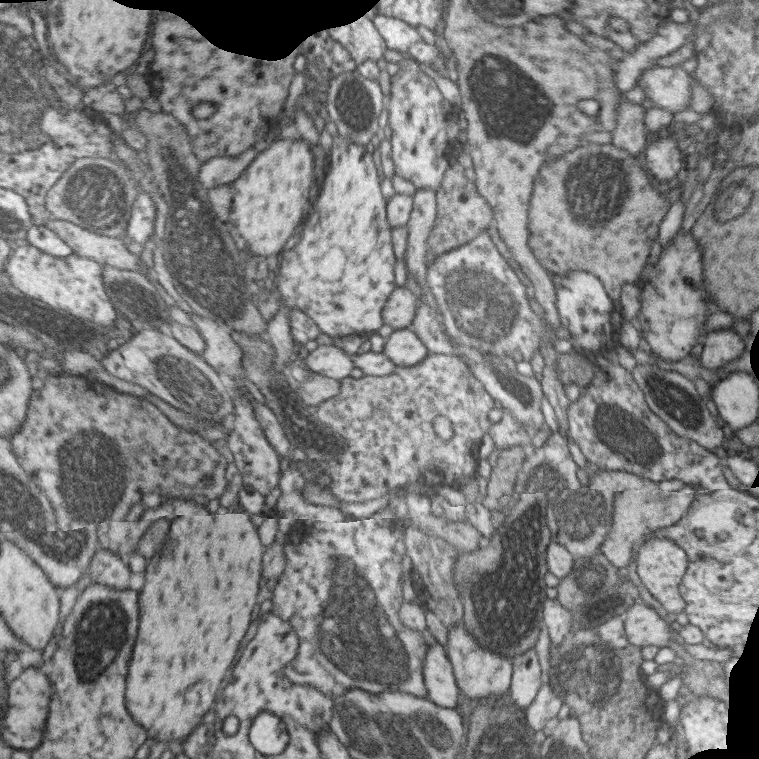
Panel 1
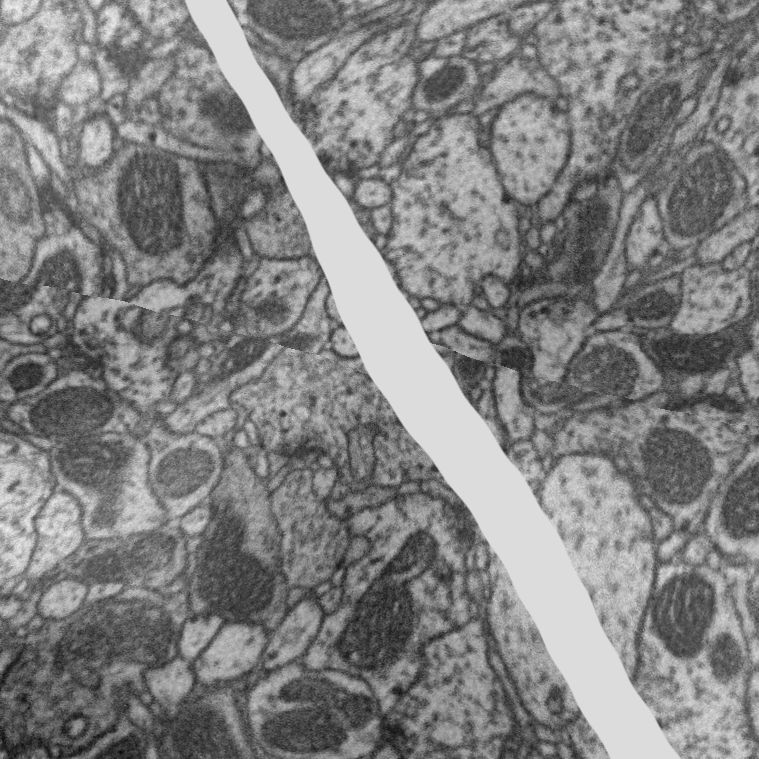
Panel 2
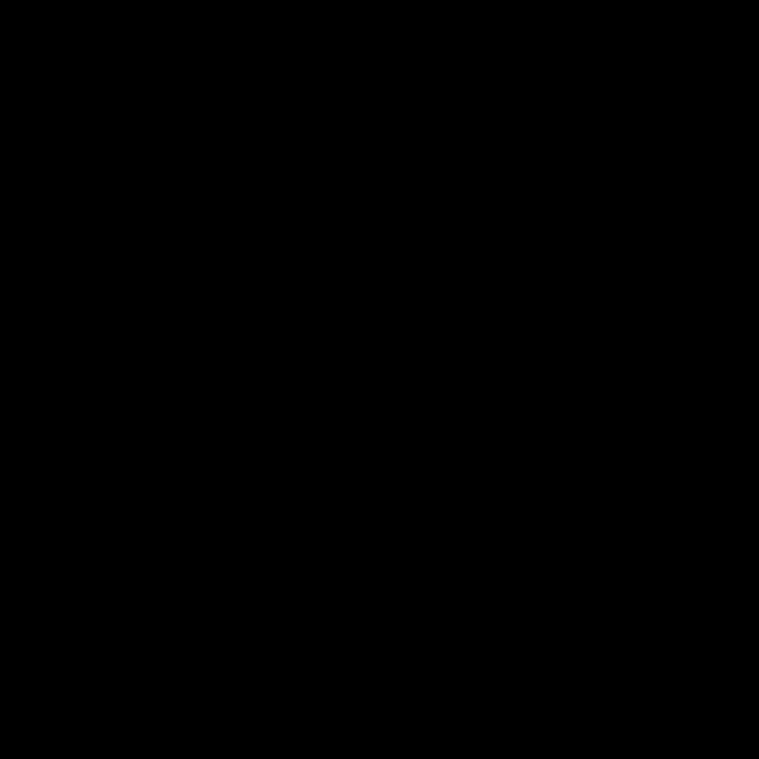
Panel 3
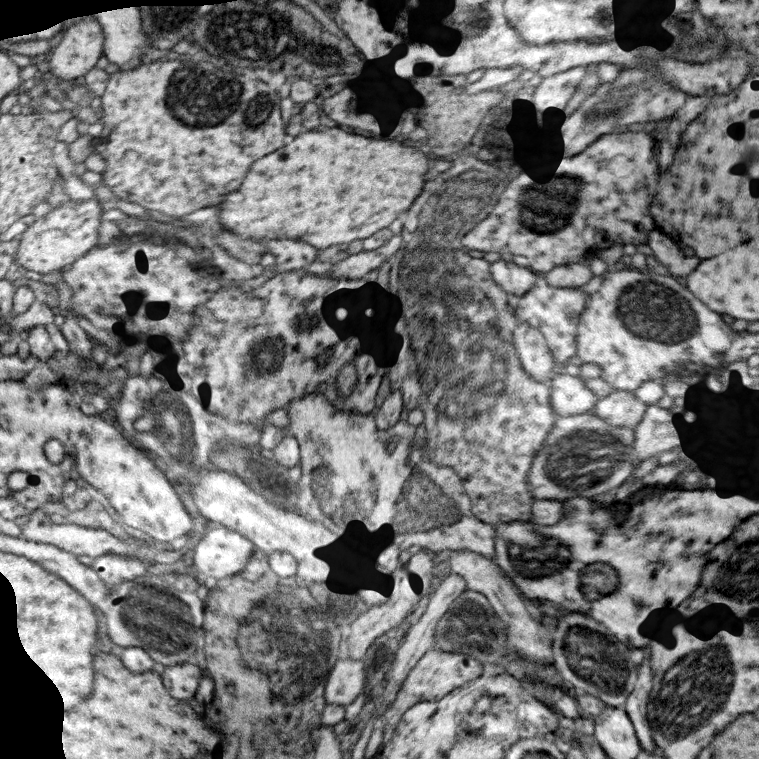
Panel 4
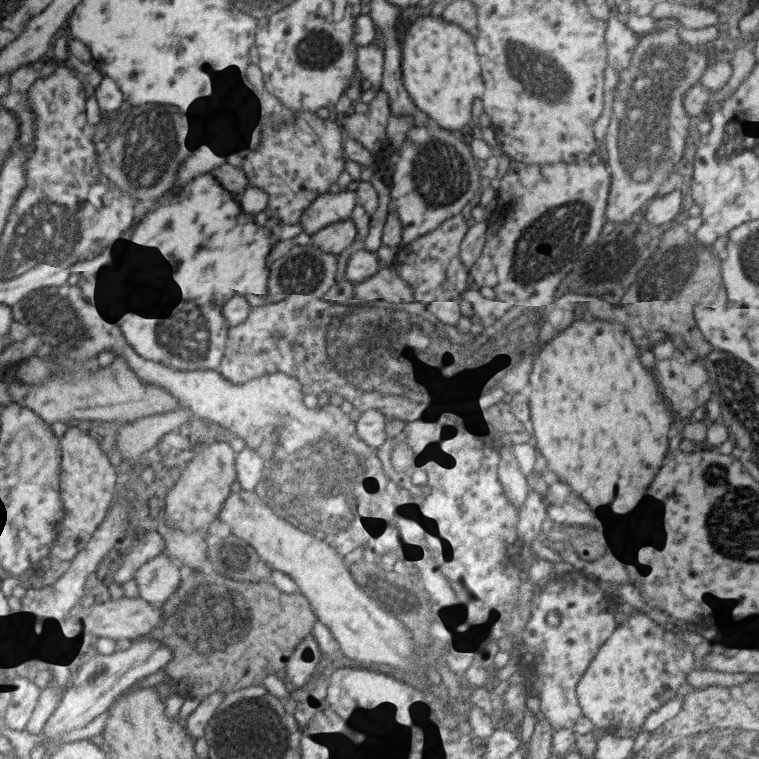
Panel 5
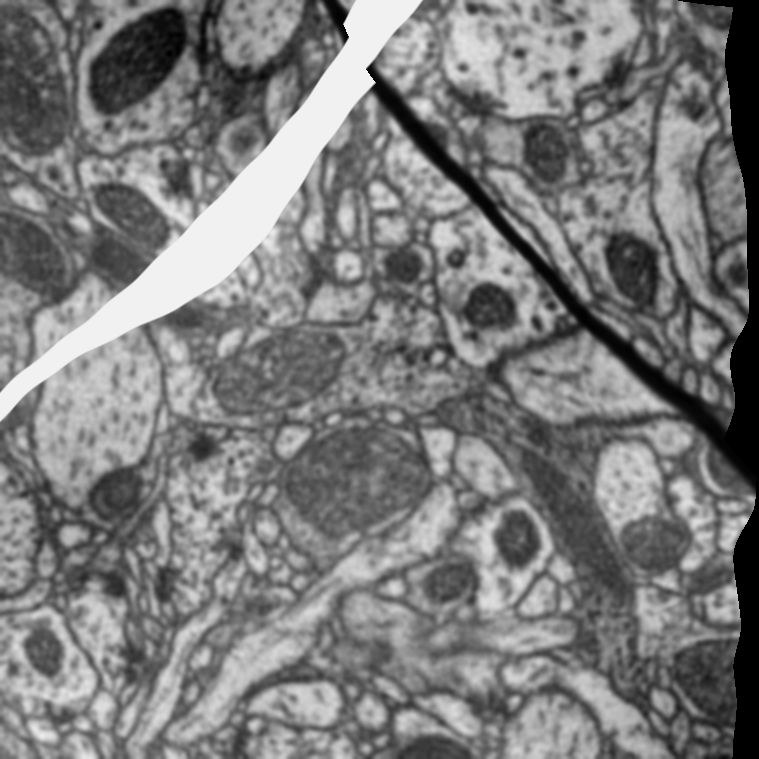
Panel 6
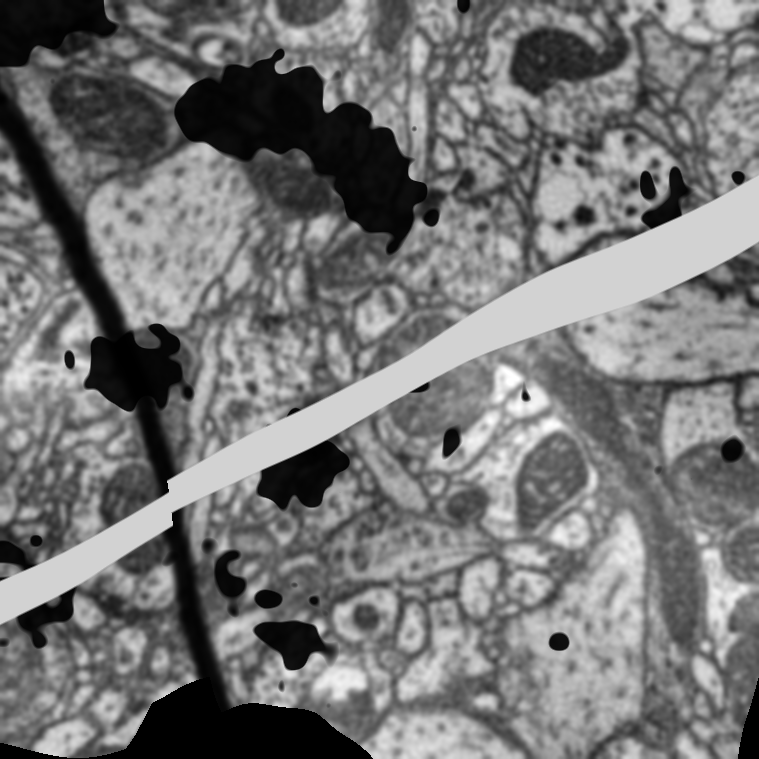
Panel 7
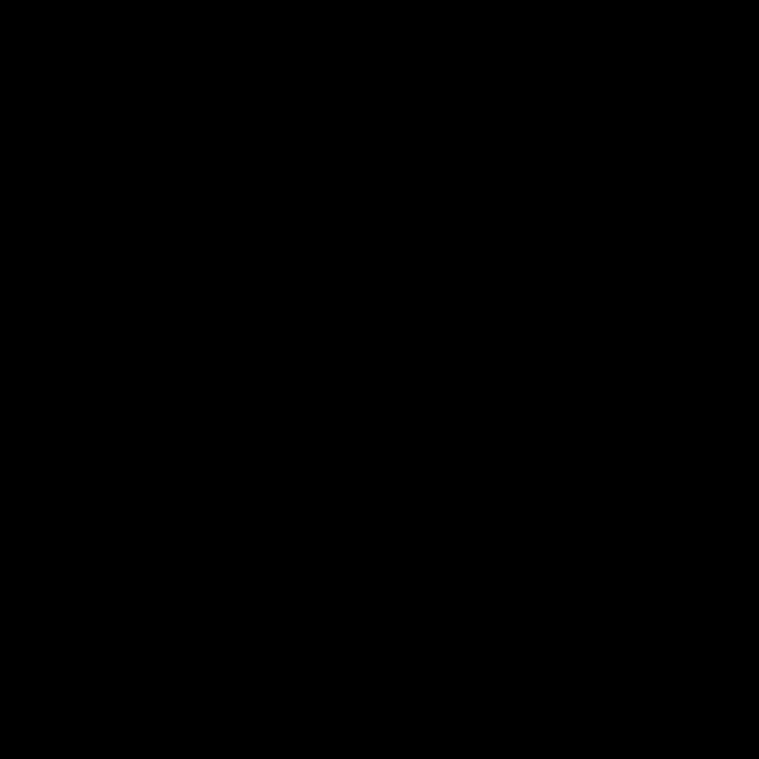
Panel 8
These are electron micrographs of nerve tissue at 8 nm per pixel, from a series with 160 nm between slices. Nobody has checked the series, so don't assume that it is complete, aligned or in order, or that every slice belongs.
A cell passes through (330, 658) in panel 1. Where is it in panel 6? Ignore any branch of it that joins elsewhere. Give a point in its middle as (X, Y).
(204, 491)

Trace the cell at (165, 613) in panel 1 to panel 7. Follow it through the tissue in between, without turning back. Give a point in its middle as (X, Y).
(162, 237)

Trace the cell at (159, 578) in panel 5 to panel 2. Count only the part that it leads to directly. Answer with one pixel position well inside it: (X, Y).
(60, 600)

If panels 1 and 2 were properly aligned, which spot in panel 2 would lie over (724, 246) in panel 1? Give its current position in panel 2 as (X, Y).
(17, 254)

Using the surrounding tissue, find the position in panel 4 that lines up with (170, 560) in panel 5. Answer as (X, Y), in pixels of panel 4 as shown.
(350, 650)

